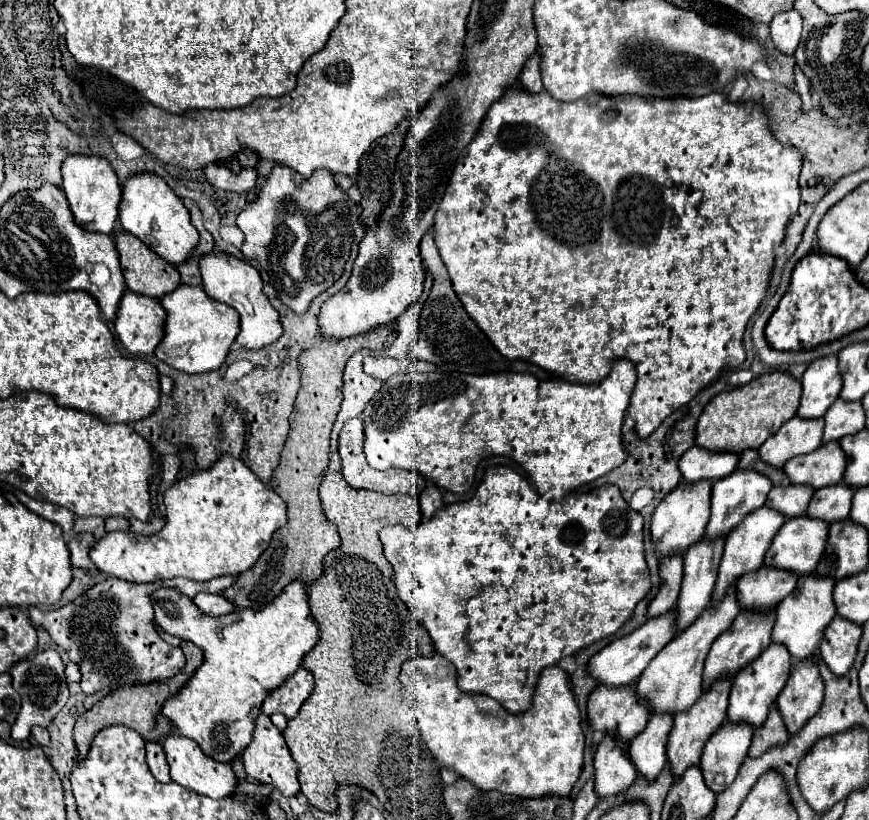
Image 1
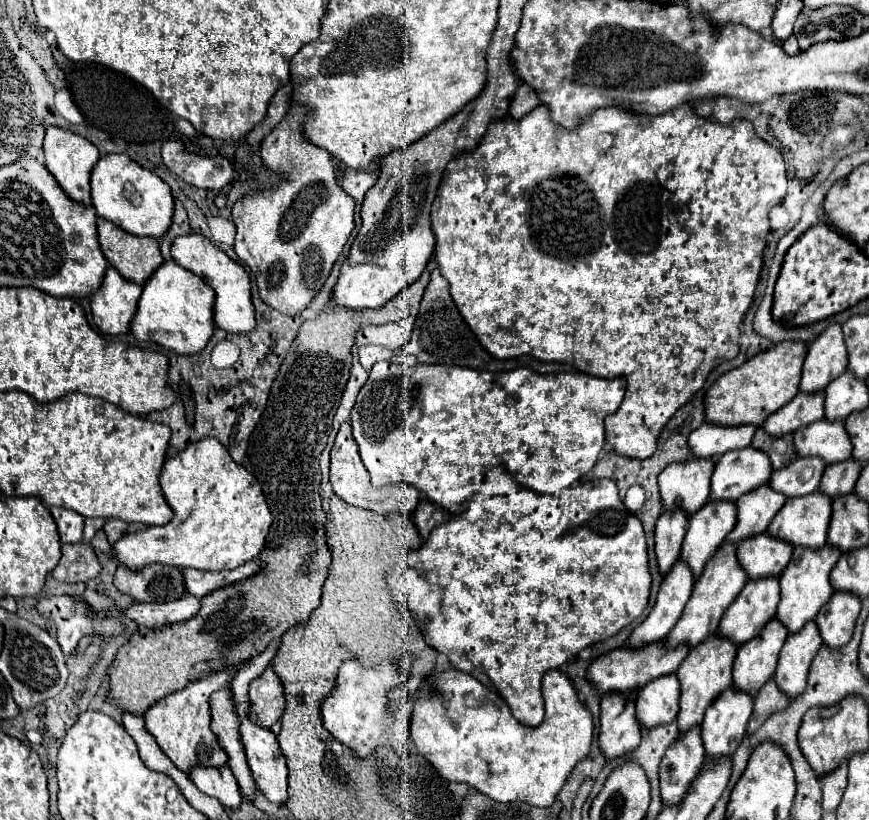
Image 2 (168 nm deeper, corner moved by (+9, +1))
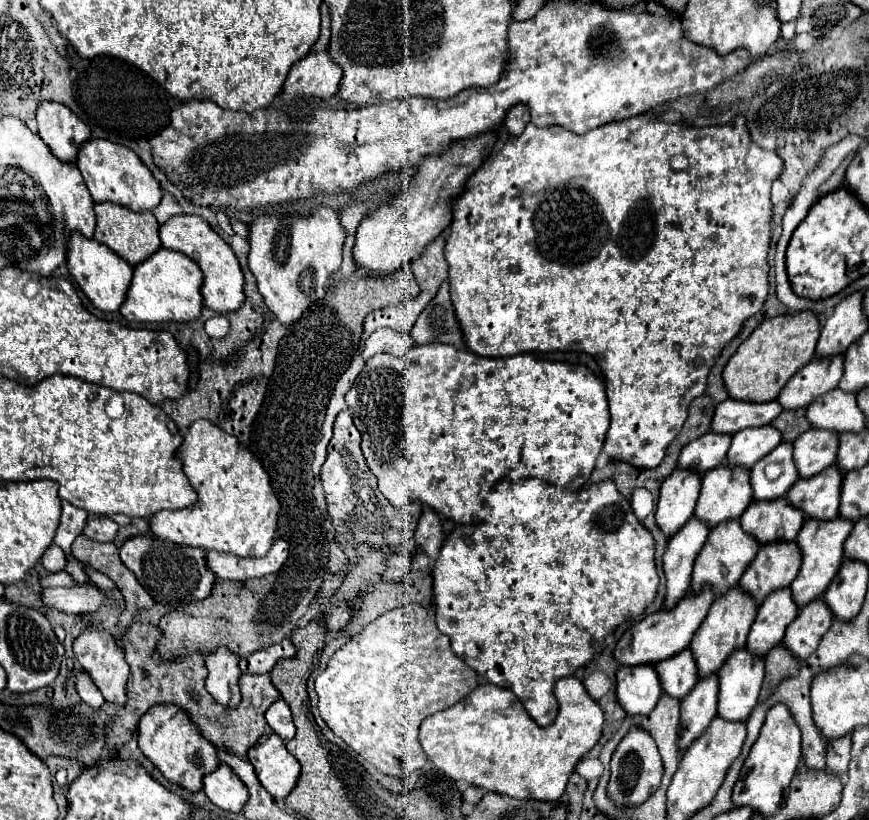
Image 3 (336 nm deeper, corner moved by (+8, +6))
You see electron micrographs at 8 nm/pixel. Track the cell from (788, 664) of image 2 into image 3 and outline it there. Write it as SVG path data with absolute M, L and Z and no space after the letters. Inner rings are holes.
M814 600L814 604L806 604L806 608L800 608L796 620L786 628L786 648L798 660L806 660L818 648L820 638L832 626L832 622L834 614L826 608L824 600Z

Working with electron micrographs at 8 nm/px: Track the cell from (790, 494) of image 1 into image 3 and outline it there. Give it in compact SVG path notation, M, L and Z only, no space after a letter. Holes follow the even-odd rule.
M812 428L794 440L794 462L802 478L810 478L832 466L836 454L838 454L838 432L818 432L816 428Z

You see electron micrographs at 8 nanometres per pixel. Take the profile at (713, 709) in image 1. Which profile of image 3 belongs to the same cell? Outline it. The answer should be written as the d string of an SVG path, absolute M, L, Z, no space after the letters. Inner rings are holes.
M734 588L734 592L726 592L726 596L722 596L722 600L714 600L708 616L700 624L696 636L690 644L696 664L698 664L700 678L704 678L712 672L718 672L722 668L722 664L728 660L728 656L736 648L742 648L742 644L746 644L750 626L756 618L756 612L758 612L758 604L754 604L754 600L750 600L750 596L746 596L746 592L742 592L742 588Z

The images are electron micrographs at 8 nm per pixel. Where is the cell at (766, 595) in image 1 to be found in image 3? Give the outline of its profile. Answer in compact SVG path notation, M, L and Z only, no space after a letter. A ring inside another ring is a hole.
M782 498L776 500L774 504L750 502L746 512L740 516L740 524L760 544L776 540L792 542L796 540L804 524L804 516L800 508L790 508L790 504L786 504L786 498Z

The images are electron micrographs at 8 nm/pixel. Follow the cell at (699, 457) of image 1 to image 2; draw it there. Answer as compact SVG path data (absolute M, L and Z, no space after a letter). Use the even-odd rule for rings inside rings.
M703 423L699 429L695 429L689 435L687 445L695 459L709 459L709 457L719 457L727 451L749 447L753 433L755 433L753 425L715 427L715 425Z

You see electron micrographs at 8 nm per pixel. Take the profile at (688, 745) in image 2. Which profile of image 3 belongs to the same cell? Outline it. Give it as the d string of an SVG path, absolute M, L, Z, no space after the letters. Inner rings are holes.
M718 676L710 680L698 680L690 690L690 696L682 700L680 708L680 750L686 750L714 718L714 708L718 706Z

